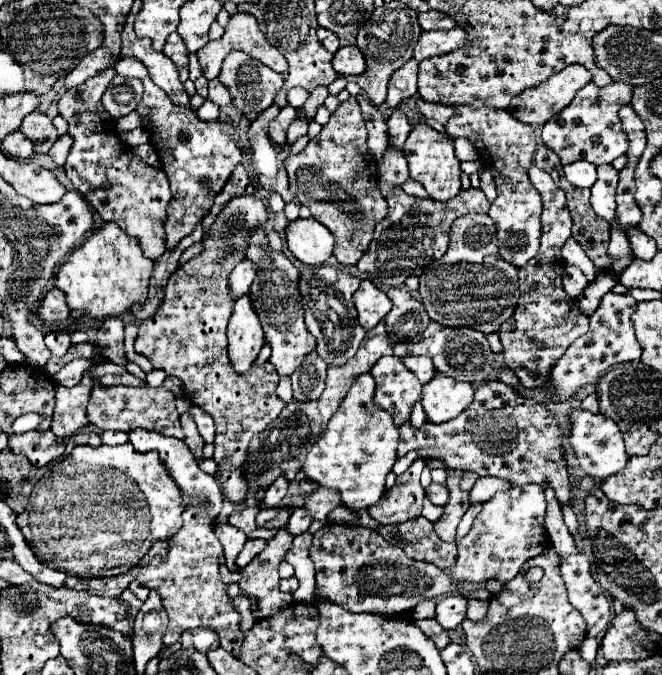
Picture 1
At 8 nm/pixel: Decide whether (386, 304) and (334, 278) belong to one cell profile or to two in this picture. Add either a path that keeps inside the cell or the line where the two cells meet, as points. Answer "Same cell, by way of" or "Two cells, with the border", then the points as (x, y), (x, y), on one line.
Two cells, with the border (361, 281), (359, 289), (355, 292), (355, 296), (353, 296), (353, 300), (358, 312), (358, 321), (367, 332)

